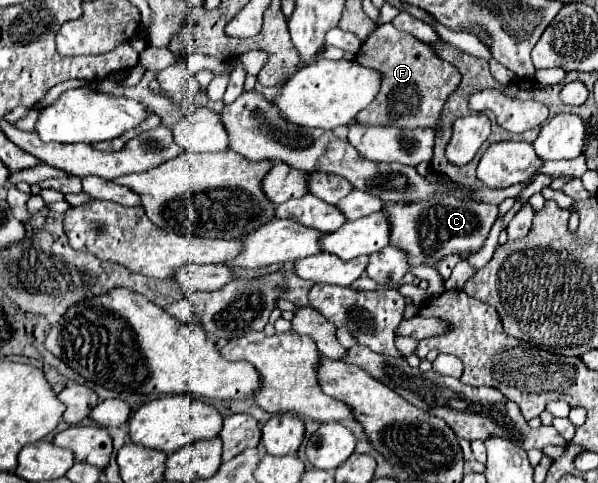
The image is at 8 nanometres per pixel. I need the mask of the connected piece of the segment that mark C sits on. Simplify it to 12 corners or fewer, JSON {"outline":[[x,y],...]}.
{"outline":[[447,194],[383,204],[411,266],[477,252],[495,204]]}

